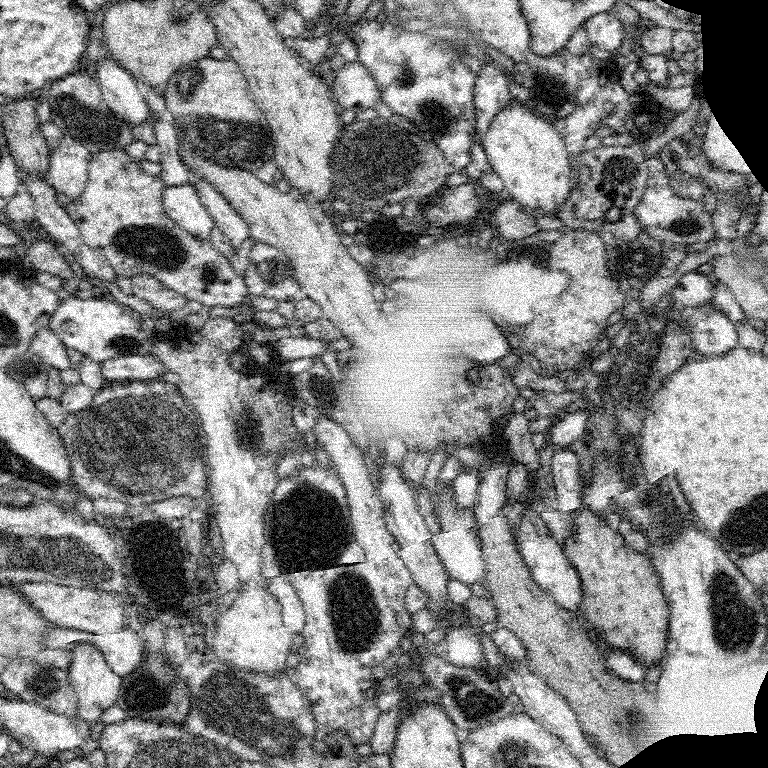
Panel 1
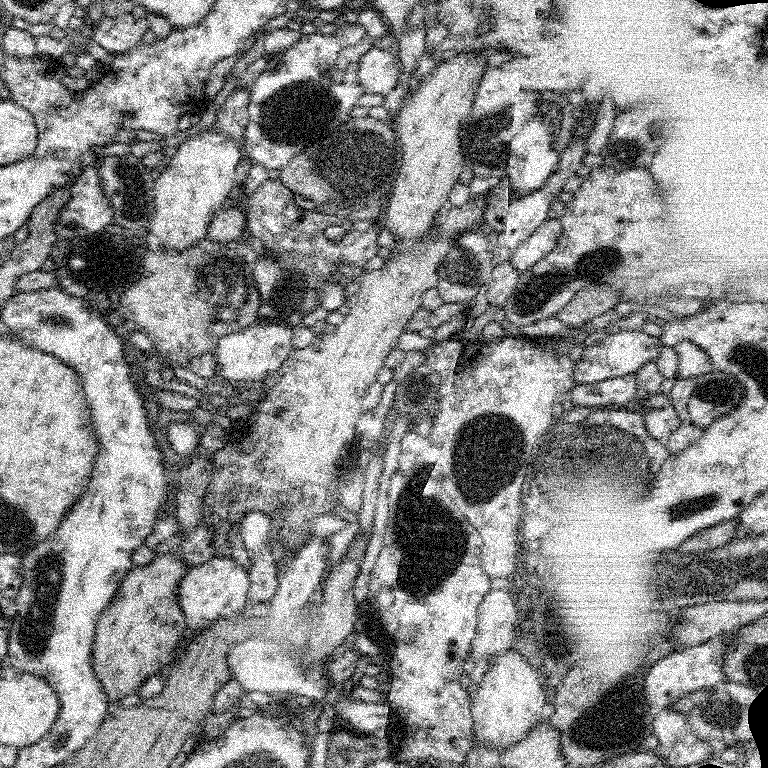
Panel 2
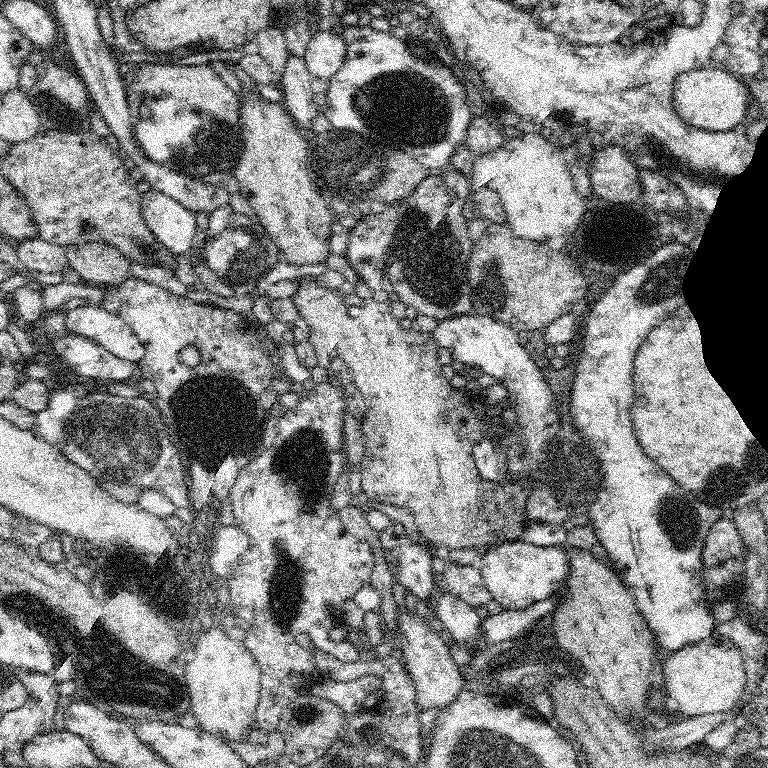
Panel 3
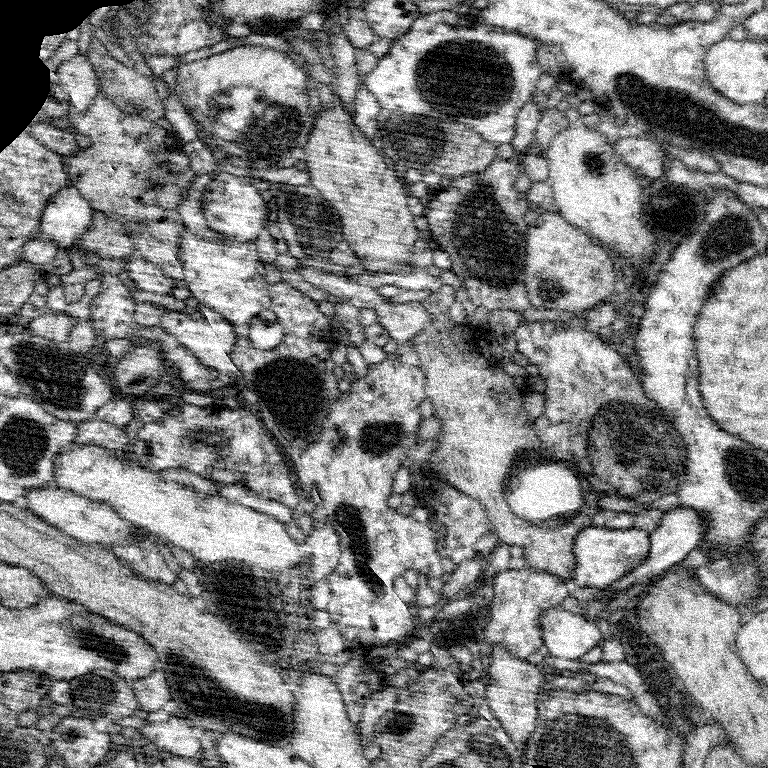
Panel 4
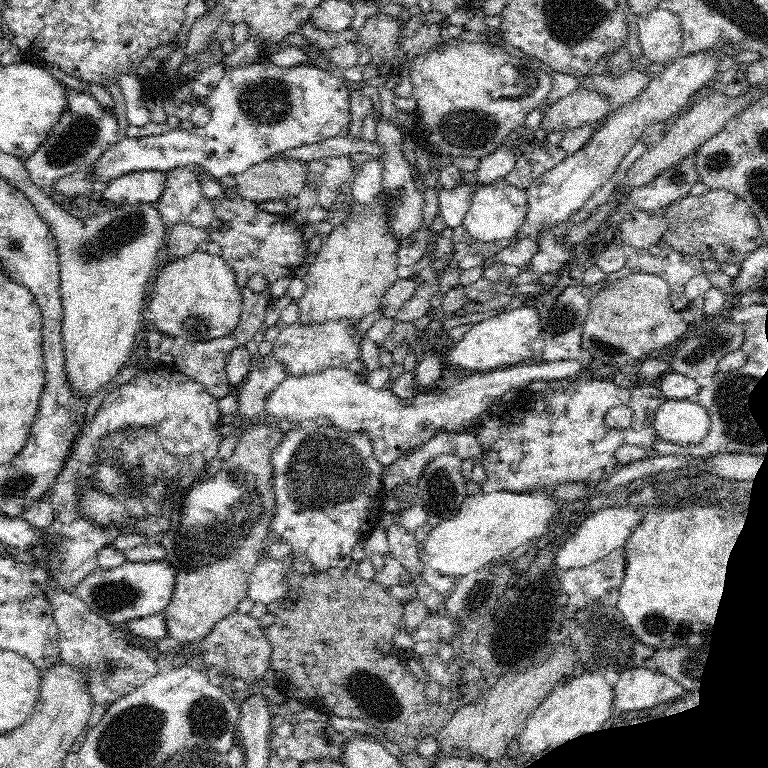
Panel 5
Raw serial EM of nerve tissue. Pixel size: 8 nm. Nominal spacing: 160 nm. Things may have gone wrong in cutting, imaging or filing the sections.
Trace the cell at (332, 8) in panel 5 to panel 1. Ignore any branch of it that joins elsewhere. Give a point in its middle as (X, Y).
(355, 89)

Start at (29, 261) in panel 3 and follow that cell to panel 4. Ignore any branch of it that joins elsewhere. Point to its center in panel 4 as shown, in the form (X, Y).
(141, 272)

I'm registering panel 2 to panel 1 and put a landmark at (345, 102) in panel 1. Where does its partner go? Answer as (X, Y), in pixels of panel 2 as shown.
(390, 98)

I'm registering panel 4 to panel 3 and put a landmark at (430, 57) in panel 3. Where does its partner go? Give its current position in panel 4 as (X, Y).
(489, 24)

